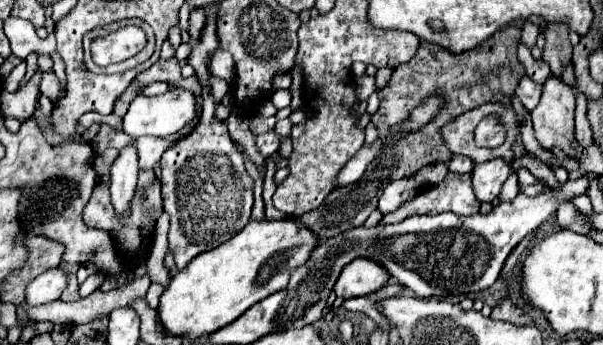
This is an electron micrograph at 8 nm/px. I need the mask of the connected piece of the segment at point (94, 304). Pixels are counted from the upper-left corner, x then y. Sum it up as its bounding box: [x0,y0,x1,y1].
[22,277,150,325]

